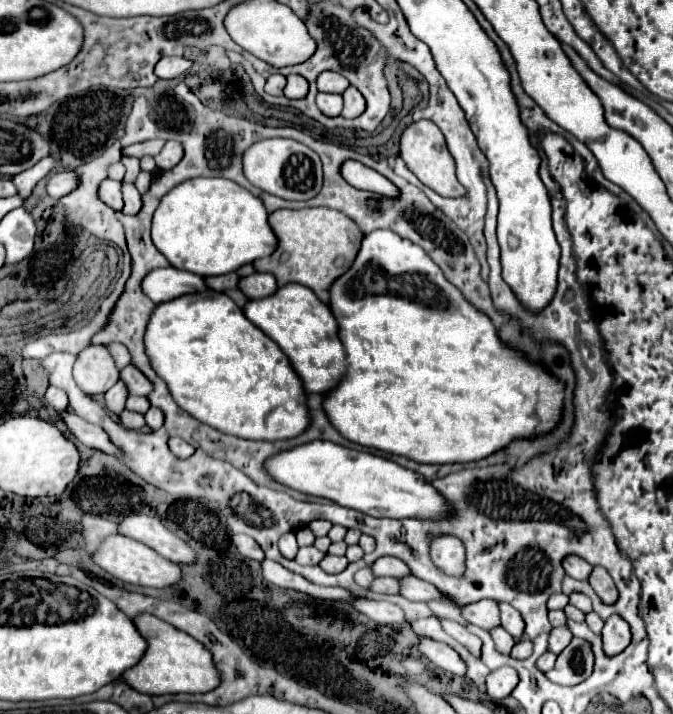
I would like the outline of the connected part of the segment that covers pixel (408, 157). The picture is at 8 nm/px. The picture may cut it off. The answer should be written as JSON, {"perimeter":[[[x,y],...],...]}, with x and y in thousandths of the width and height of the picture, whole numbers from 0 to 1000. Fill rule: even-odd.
{"perimeter":[[[623,168],[614,171],[596,190],[596,221],[602,224],[605,235],[640,266],[646,266],[655,275],[667,275],[667,277],[682,277],[691,275],[691,263],[682,258],[682,252],[676,249],[676,224],[667,213],[667,207],[661,204],[658,188],[655,182],[649,182],[649,176],[637,168]]]}

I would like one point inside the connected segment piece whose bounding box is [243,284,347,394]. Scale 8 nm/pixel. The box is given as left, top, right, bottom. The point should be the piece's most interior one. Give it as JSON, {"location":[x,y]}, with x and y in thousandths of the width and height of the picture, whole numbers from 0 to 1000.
{"location":[453,461]}

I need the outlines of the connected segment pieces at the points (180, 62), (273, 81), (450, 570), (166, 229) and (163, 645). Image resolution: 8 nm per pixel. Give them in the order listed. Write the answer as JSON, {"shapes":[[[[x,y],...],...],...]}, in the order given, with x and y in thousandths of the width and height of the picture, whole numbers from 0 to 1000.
{"shapes":[[[[245,78],[233,87],[230,104],[242,112],[254,112],[263,106],[272,106],[284,95],[284,84],[278,81],[263,81],[263,78]]],[[[406,104],[394,118],[394,129],[403,134],[418,134],[421,123],[423,123],[423,106],[418,104]]],[[[655,751],[640,759],[640,782],[664,804],[685,804],[691,798],[691,770],[673,751]]],[[[284,249],[260,261],[236,286],[227,303],[224,331],[230,345],[242,353],[260,375],[278,375],[293,387],[328,387],[355,378],[385,361],[397,361],[412,347],[412,331],[397,311],[397,294],[391,283],[367,263],[334,249]]],[[[210,860],[201,866],[201,877],[207,880],[210,891],[218,896],[221,908],[210,927],[204,927],[198,936],[192,936],[183,950],[192,961],[198,961],[204,969],[215,969],[221,975],[236,975],[236,972],[305,972],[319,966],[328,958],[328,944],[322,933],[316,930],[316,919],[311,910],[293,899],[287,891],[257,880],[254,874],[224,863],[224,860]]]]}

